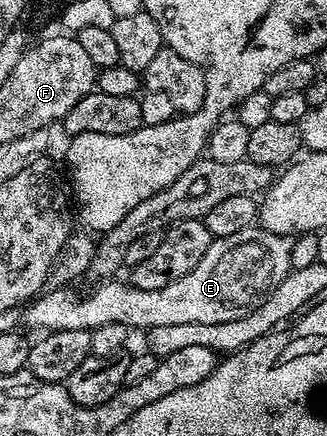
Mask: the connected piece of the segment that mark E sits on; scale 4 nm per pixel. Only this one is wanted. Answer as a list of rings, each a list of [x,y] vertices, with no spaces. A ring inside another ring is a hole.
[[[261,225],[249,226],[246,230],[234,233],[232,236],[213,239],[204,252],[200,264],[188,272],[188,276],[180,276],[172,284],[168,284],[159,290],[141,290],[131,286],[129,281],[102,280],[97,283],[95,290],[87,294],[75,294],[72,288],[50,288],[39,293],[25,307],[26,322],[30,326],[39,326],[42,332],[62,329],[94,330],[98,325],[116,321],[129,328],[143,326],[167,326],[168,324],[224,324],[228,320],[236,320],[248,312],[252,312],[262,301],[290,275],[292,263],[290,263],[291,239],[285,234],[273,234],[262,229]]]

